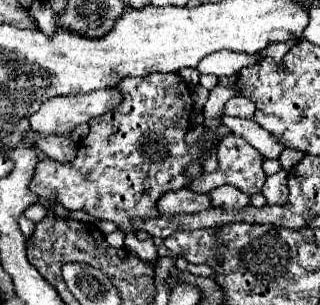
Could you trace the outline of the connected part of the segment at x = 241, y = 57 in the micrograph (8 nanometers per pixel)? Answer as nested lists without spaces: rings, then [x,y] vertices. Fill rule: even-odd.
[[[218,51],[214,55],[208,55],[200,61],[198,71],[200,73],[212,73],[216,77],[228,77],[236,75],[240,69],[254,65],[262,55],[250,55],[250,53],[236,53],[236,51]]]

